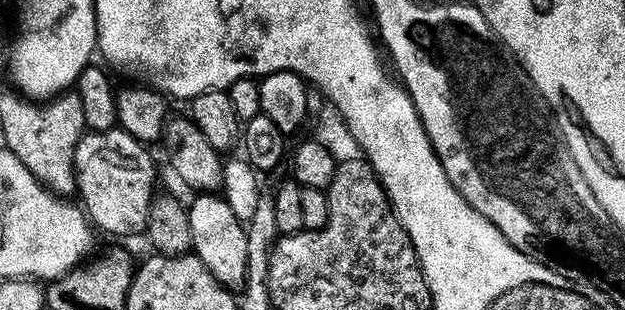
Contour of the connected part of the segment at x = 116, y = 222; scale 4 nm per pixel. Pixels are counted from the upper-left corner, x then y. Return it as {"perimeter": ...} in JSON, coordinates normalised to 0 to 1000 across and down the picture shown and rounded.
{"perimeter":[[[182,416],[178,423],[142,423],[131,432],[126,468],[120,481],[120,506],[117,510],[117,529],[120,532],[120,558],[123,561],[123,610],[122,626],[130,629],[126,645],[128,665],[133,671],[144,723],[157,748],[170,745],[174,758],[213,758],[218,752],[230,748],[232,716],[238,697],[238,668],[245,658],[245,632],[248,626],[248,606],[245,606],[245,587],[251,577],[251,552],[245,542],[245,513],[237,500],[234,465],[227,461],[224,448],[219,448],[214,435],[205,435],[203,426],[192,416]]]}

